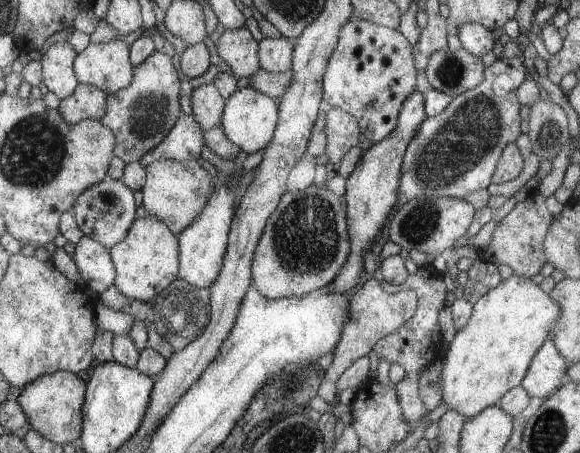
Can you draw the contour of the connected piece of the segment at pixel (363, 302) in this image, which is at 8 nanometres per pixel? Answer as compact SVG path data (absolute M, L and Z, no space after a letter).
M370 279L354 296L351 296L351 319L347 327L344 327L343 336L340 339L339 346L334 351L334 361L330 363L330 368L325 371L322 383L318 389L320 396L327 404L336 405L338 398L336 383L340 375L357 360L368 356L376 343L385 336L397 331L406 324L416 312L418 304L417 294L413 290L403 290L396 294L387 293L379 281Z

